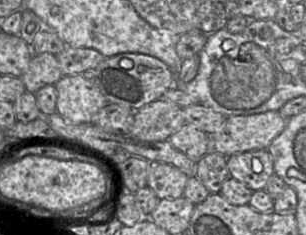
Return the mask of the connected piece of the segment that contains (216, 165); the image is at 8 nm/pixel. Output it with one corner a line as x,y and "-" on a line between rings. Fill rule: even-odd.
208,152
197,161
195,177
212,193
219,193
223,183
231,178
227,158
216,152

